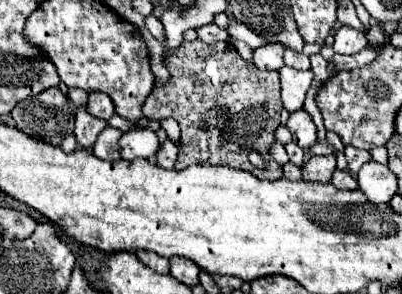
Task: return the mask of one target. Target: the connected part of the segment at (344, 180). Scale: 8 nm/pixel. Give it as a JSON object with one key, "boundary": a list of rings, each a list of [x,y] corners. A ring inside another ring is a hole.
{"boundary":[[[335,170],[331,184],[333,184],[335,188],[339,188],[339,190],[355,190],[355,188],[357,188],[355,178],[353,178],[349,172],[343,172],[343,170]]]}

